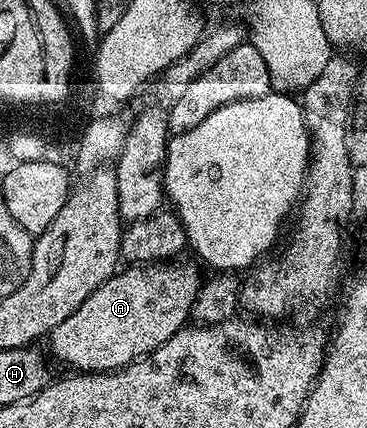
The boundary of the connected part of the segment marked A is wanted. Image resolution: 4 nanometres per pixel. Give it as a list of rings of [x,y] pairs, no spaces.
[[[160,262],[157,264],[145,264],[142,266],[127,266],[116,271],[61,326],[57,326],[49,333],[51,340],[50,355],[60,360],[63,364],[68,364],[68,369],[76,373],[85,372],[114,372],[117,368],[126,368],[141,356],[147,356],[157,346],[161,346],[173,334],[177,334],[179,329],[188,323],[192,315],[192,308],[195,299],[198,298],[201,278],[199,278],[198,263],[179,264],[180,262]]]

